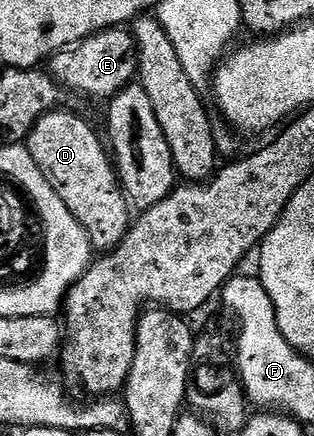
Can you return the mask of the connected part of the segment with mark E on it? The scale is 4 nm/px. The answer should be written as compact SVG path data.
M128 28L99 30L75 48L61 50L50 62L52 77L65 91L77 90L80 94L90 94L94 98L104 98L103 100L111 100L120 90L133 85L139 69L140 57L136 55L136 39Z

